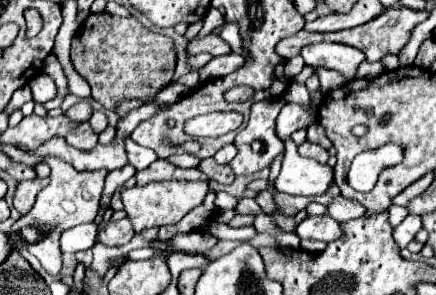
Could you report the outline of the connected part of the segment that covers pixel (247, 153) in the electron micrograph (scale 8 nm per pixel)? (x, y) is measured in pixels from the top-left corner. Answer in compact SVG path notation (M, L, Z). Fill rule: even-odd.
M284 98L262 100L262 102L254 102L252 104L252 108L250 108L250 120L248 120L246 128L242 128L236 134L236 140L234 140L234 146L238 148L238 154L230 162L234 174L254 174L254 172L258 172L262 168L272 166L274 158L278 154L284 154L284 142L276 136L276 130L274 130L276 116L278 116L282 104L284 104Z

